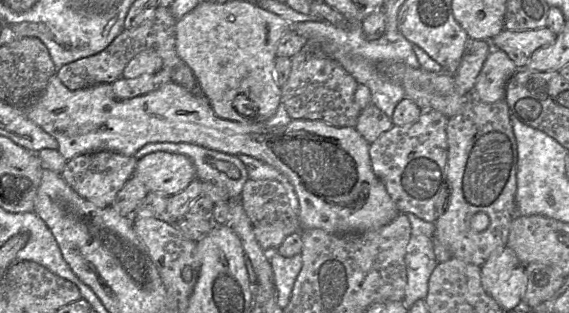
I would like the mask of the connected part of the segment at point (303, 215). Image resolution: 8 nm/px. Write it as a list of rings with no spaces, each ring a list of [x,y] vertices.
[[[56,73],[51,76],[46,88],[24,108],[24,111],[26,116],[32,122],[40,126],[45,132],[57,140],[59,144],[58,151],[66,161],[81,154],[99,151],[113,151],[126,156],[134,156],[134,154],[143,146],[154,142],[192,143],[227,154],[246,154],[255,157],[276,168],[278,171],[284,174],[292,184],[300,204],[300,230],[319,228],[333,234],[364,232],[378,229],[388,224],[400,213],[390,195],[388,194],[384,184],[372,170],[369,156],[370,144],[359,134],[355,127],[336,127],[320,120],[307,119],[292,119],[286,125],[274,127],[268,127],[264,123],[244,124],[218,117],[212,109],[208,99],[204,95],[193,93],[173,82],[163,84],[156,90],[143,95],[135,96],[129,99],[118,99],[115,96],[110,83],[101,83],[79,90],[70,90],[61,82]]]

